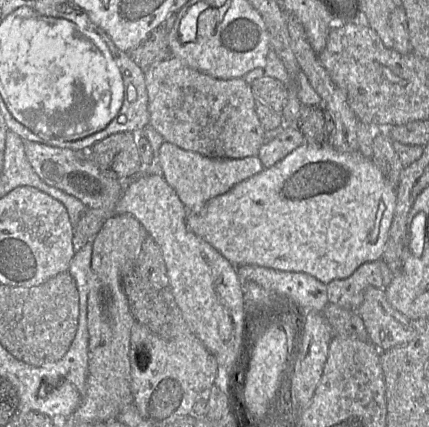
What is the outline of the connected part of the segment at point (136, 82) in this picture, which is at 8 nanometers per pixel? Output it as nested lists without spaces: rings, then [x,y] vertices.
[[[119,48],[116,50],[114,53],[119,60],[120,73],[124,84],[124,99],[119,113],[103,130],[75,140],[76,144],[62,144],[64,140],[60,140],[60,136],[54,135],[53,139],[61,141],[58,144],[61,148],[80,151],[86,147],[92,147],[97,142],[118,132],[130,131],[138,135],[149,124],[150,115],[144,70],[132,60],[128,52]]]

